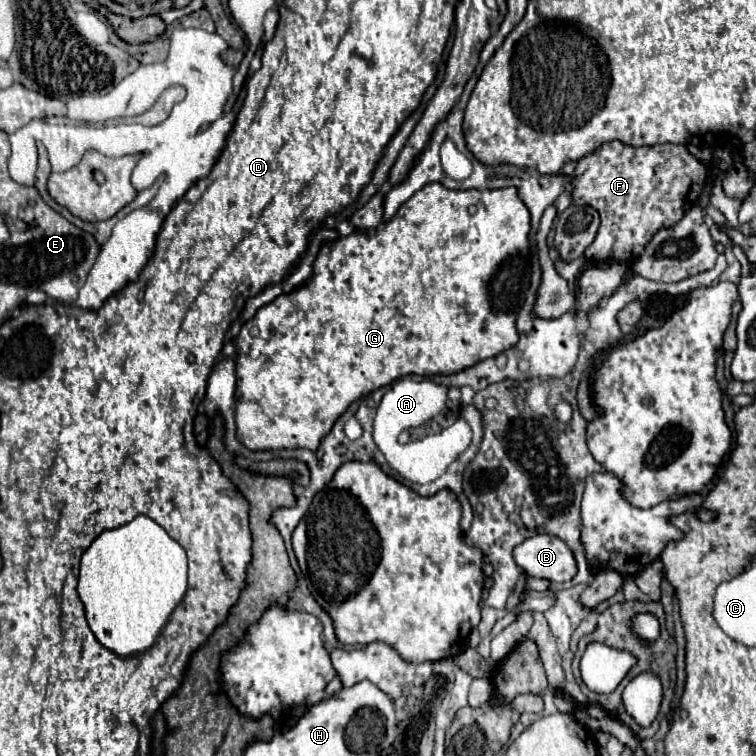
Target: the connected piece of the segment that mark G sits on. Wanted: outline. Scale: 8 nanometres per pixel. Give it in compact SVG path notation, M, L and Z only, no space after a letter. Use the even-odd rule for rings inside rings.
M433 182L433 184L423 186L419 192L415 192L415 194L397 210L397 214L395 214L387 224L383 224L381 228L375 230L375 234L369 234L367 230L355 230L353 234L349 234L349 236L345 236L345 238L337 238L333 244L329 242L329 244L321 246L321 250L319 250L319 254L317 254L317 260L315 260L315 264L313 264L313 274L311 274L311 278L309 278L305 284L301 284L301 286L297 286L295 290L291 290L289 294L281 294L281 296L275 298L271 304L263 306L263 308L255 314L255 318L241 328L241 332L239 332L239 336L237 336L237 360L235 360L235 364L237 364L237 368L235 368L235 372L237 372L237 390L235 390L235 402L237 402L237 410L235 410L237 438L239 438L249 450L283 450L283 448L309 448L309 450L315 450L315 448L319 446L319 440L333 428L335 420L349 408L349 404L355 402L355 400L359 400L359 398L365 398L369 392L373 392L373 390L377 390L377 388L381 388L381 386L387 386L387 384L391 384L393 380L397 380L397 378L401 378L401 376L407 376L407 374L433 376L433 374L459 372L459 370L463 370L463 368L469 368L469 366L485 360L485 358L493 358L493 356L497 356L497 354L513 348L513 346L517 344L517 340L519 340L519 334L517 334L517 328L515 328L517 314L519 314L519 308L523 306L523 300L525 300L525 294L527 294L527 288L529 288L529 282L531 282L531 242L529 242L529 232L531 232L531 214L529 214L529 210L527 210L527 206L523 204L523 200L519 198L515 186L497 188L497 190L449 190L449 188L445 188L443 184ZM251 326L257 326L257 328L259 328L259 334L257 334L255 338L249 338L249 328L251 328Z

